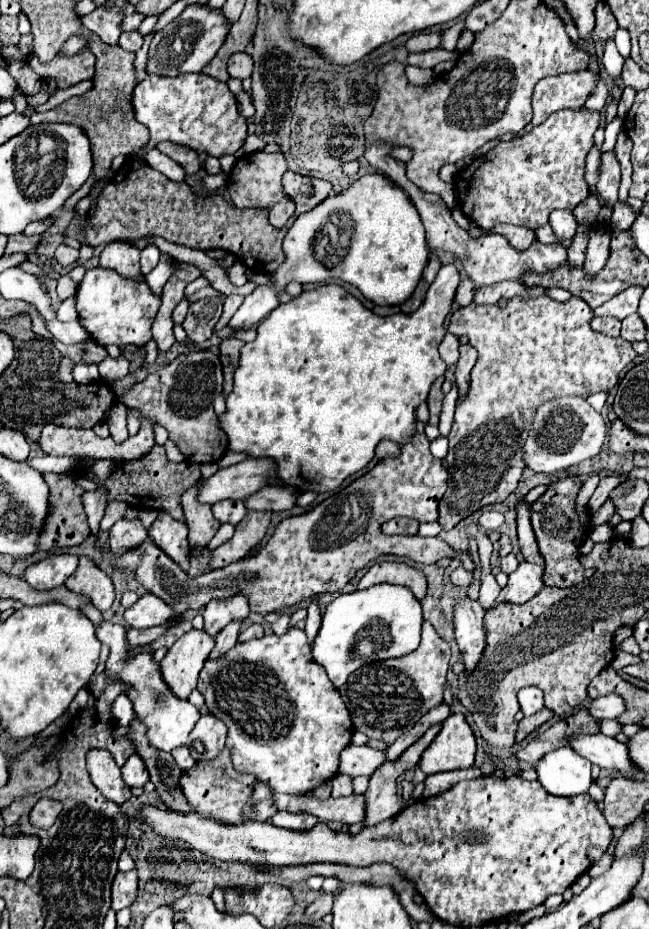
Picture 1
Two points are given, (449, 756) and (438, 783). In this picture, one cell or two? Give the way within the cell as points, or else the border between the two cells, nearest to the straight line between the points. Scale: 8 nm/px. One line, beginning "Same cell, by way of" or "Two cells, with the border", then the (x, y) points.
Two cells, with the border (427, 776), (431, 776), (432, 774), (449, 772), (452, 770), (468, 769), (474, 765)

